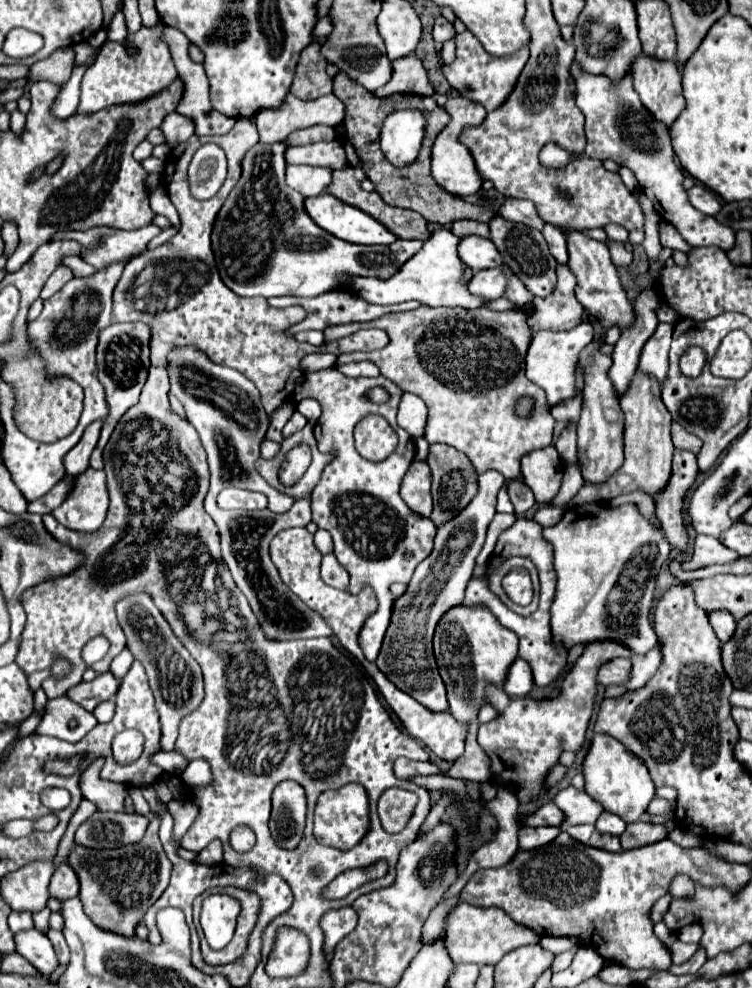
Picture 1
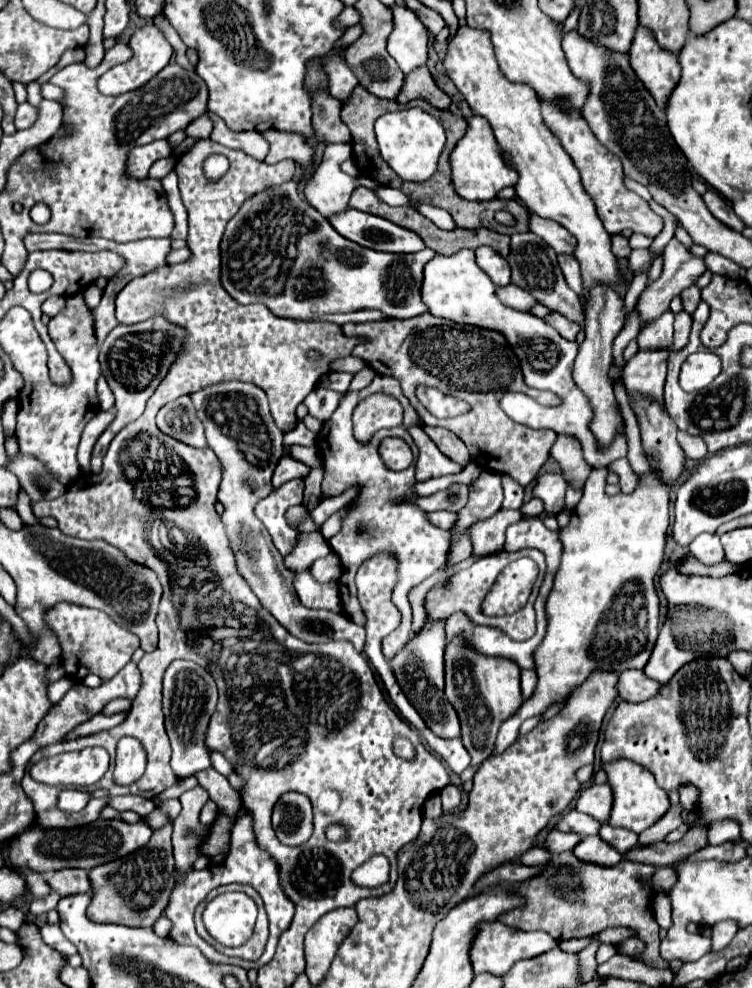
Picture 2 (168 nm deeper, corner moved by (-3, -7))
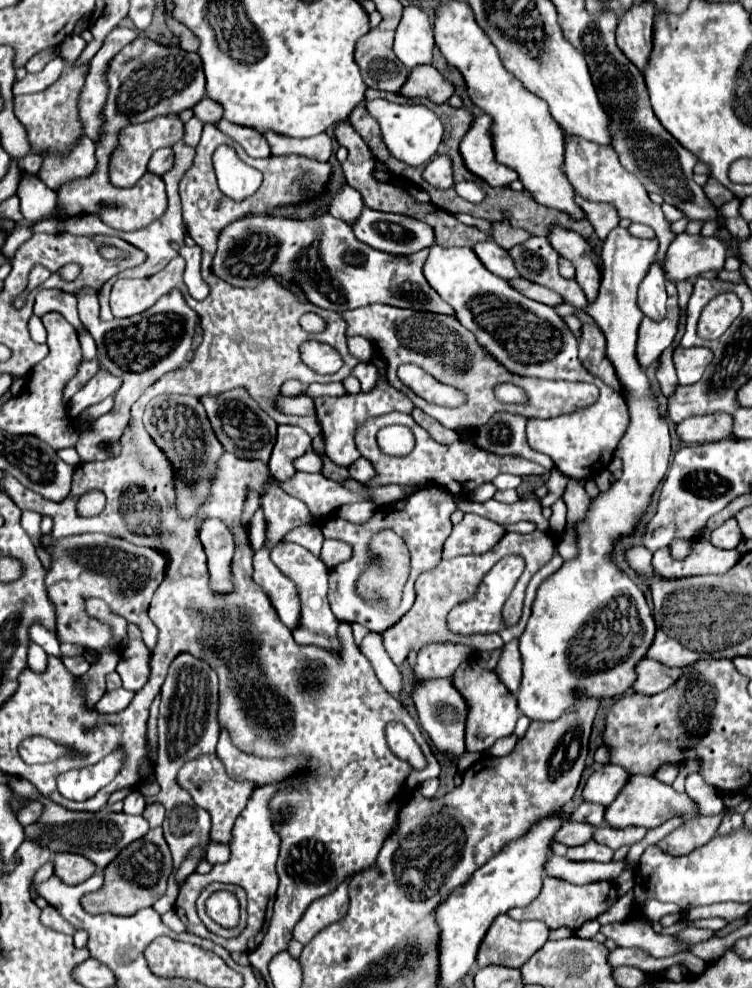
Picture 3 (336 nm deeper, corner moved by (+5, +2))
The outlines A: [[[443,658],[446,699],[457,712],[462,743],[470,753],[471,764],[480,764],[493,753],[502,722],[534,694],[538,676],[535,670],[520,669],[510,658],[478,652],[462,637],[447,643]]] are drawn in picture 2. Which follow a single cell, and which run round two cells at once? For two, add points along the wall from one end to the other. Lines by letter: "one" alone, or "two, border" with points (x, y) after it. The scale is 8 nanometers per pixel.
A: two, border (521, 669), (520, 693), (524, 700)

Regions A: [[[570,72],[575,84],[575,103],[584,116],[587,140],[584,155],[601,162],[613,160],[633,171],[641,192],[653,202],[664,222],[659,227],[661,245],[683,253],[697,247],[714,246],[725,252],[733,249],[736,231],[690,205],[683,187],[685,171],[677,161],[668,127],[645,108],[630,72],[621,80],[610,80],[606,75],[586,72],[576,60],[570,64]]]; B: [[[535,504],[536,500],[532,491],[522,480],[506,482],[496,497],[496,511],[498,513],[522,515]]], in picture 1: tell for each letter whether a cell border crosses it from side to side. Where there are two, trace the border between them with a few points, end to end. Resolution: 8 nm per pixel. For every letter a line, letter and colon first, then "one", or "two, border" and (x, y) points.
A: two, border (664, 222), (668, 222), (694, 247)
B: two, border (506, 484), (508, 498), (514, 513)

